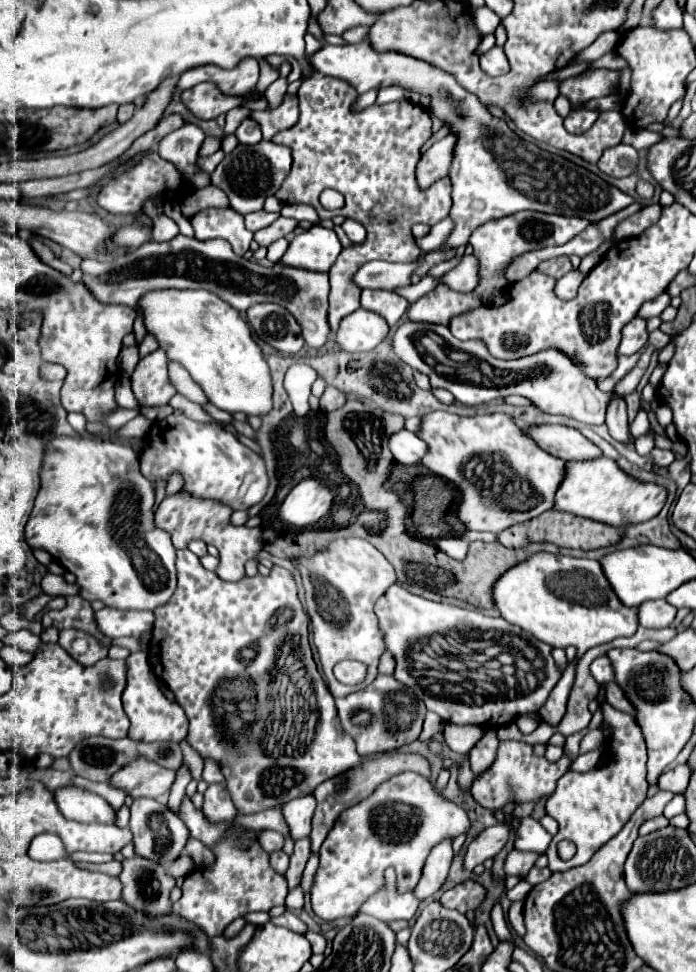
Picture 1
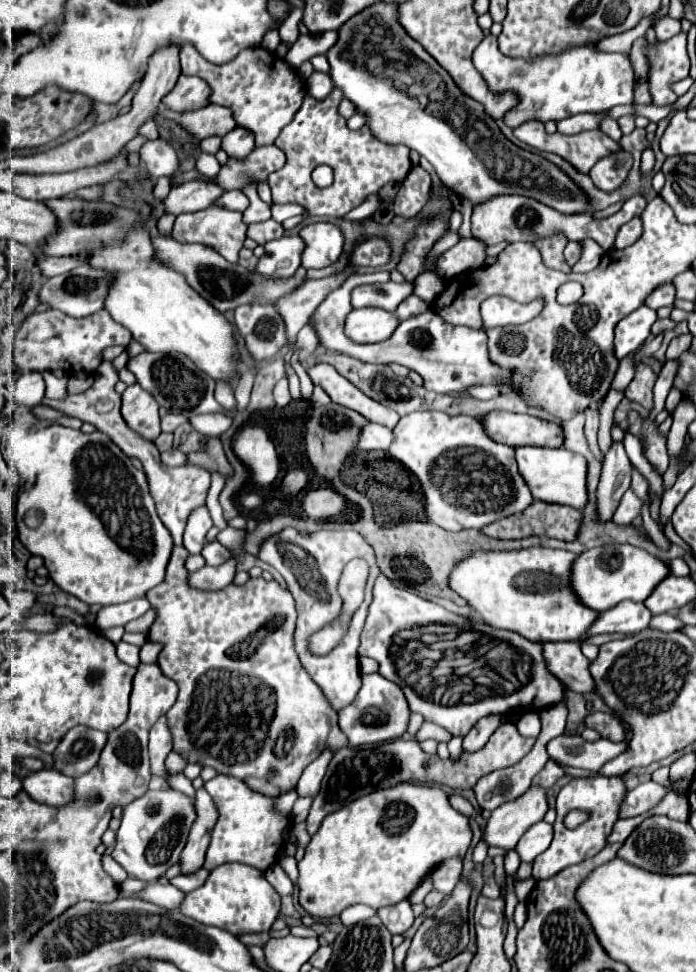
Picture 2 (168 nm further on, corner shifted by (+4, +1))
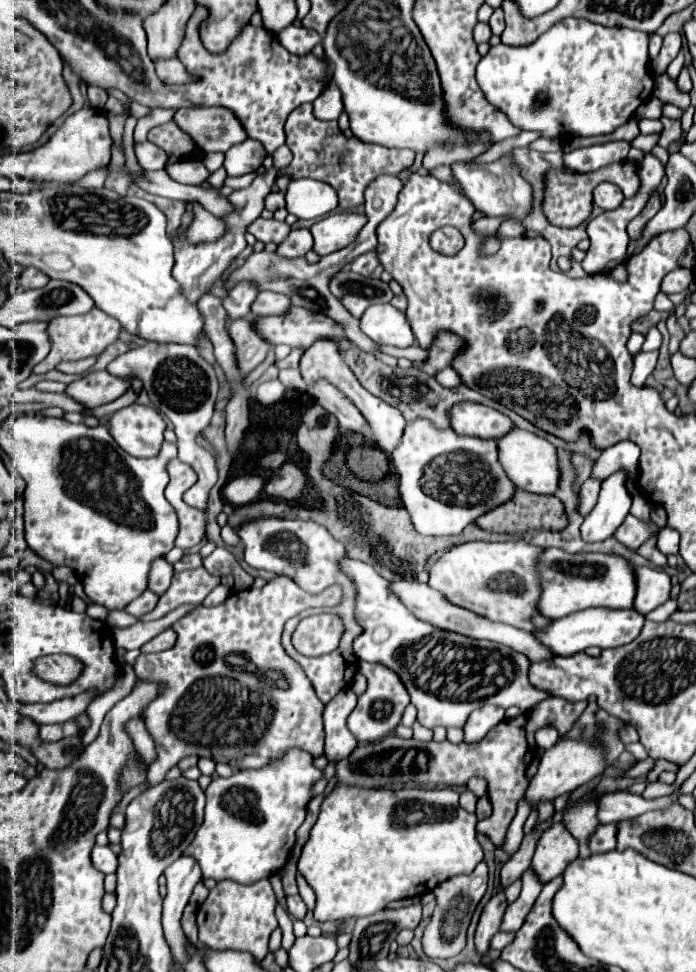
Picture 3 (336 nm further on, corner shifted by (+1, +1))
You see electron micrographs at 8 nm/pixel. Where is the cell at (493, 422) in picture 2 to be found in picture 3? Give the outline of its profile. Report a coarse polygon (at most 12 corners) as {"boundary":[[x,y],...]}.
{"boundary":[[458,403],[450,415],[460,435],[498,441],[510,417],[478,403]]}

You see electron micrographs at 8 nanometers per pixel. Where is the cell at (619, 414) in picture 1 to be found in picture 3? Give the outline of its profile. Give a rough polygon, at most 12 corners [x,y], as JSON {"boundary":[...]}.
{"boundary":[[628,471],[602,481],[598,503],[584,517],[584,541],[604,541],[632,505]]}

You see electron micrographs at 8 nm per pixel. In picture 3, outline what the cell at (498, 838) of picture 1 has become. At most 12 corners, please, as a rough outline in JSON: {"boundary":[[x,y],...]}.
{"boundary":[[550,747],[524,799],[532,809],[602,775],[602,747]]}

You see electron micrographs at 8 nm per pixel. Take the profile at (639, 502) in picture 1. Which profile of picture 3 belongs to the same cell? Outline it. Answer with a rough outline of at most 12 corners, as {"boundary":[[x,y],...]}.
{"boundary":[[514,425],[498,441],[518,489],[554,495],[556,447]]}

